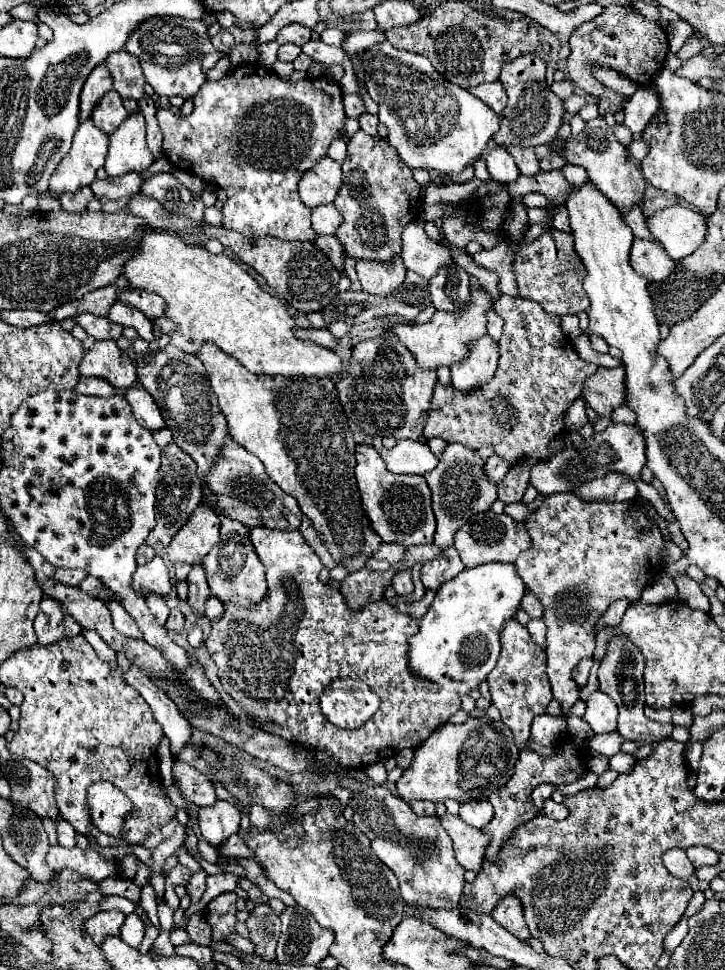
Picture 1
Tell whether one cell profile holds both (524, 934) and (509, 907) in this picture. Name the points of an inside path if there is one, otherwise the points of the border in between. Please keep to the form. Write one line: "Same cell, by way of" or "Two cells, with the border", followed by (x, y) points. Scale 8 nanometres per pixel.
Same cell, by way of (516, 922)

